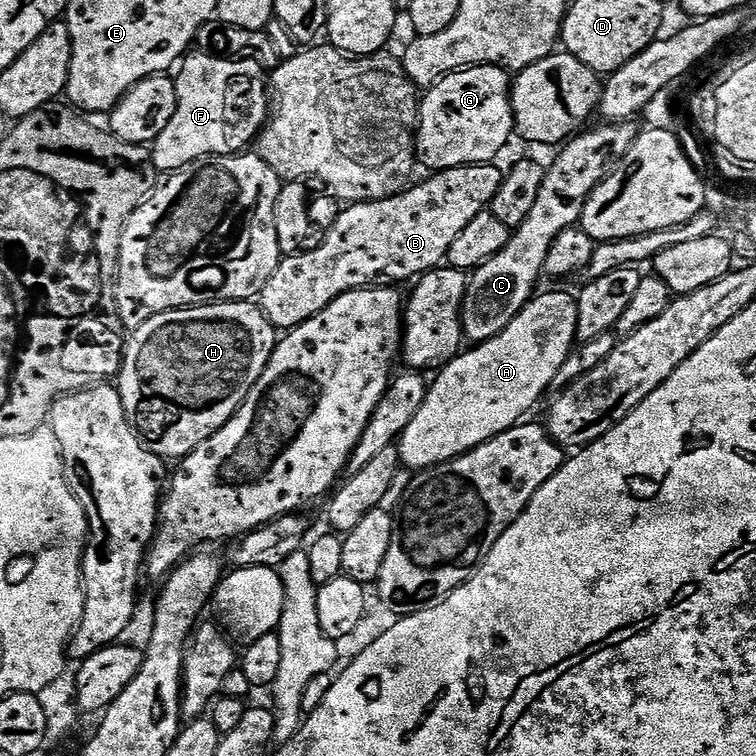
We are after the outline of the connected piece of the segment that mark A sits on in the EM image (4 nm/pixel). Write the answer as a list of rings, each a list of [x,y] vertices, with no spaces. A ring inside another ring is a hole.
[[[542,292],[529,300],[526,307],[514,318],[514,322],[510,322],[510,326],[502,330],[502,334],[492,340],[477,343],[472,349],[469,347],[461,351],[456,359],[435,373],[436,381],[433,379],[428,385],[422,410],[414,414],[414,422],[406,426],[398,441],[400,463],[405,469],[423,470],[433,468],[435,464],[445,464],[455,456],[461,456],[479,444],[492,440],[499,432],[515,428],[527,417],[524,415],[543,398],[544,391],[552,388],[558,370],[562,370],[566,358],[577,343],[578,310],[573,293]]]

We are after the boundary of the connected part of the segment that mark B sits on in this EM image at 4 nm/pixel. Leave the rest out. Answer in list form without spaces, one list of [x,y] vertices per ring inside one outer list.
[[[495,163],[467,164],[436,170],[429,175],[432,176],[429,180],[413,183],[396,196],[367,200],[365,204],[348,204],[345,212],[331,221],[326,238],[318,247],[281,259],[278,270],[274,270],[270,282],[266,282],[258,297],[266,318],[278,330],[291,330],[330,306],[330,302],[344,292],[373,286],[400,286],[403,280],[415,281],[425,272],[441,267],[448,259],[450,246],[454,246],[454,238],[458,238],[458,234],[462,234],[462,230],[466,230],[466,226],[491,205],[494,194],[498,194],[504,172],[496,167]]]

